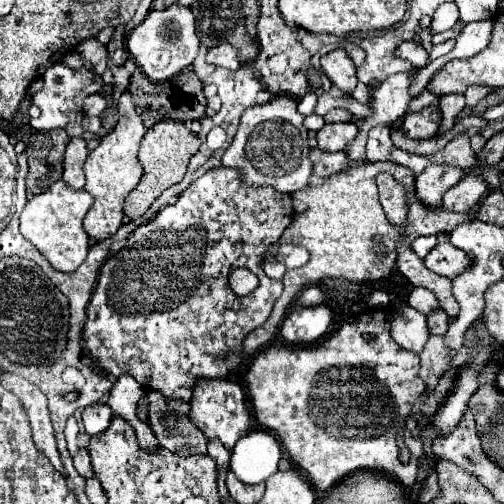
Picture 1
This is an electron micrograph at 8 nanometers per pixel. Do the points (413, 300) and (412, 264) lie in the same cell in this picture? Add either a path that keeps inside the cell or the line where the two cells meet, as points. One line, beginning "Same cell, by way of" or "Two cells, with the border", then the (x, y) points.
Two cells, with the border (414, 287), (423, 287), (432, 290), (435, 293), (435, 296), (437, 297), (437, 300), (439, 301), (440, 307), (442, 309)

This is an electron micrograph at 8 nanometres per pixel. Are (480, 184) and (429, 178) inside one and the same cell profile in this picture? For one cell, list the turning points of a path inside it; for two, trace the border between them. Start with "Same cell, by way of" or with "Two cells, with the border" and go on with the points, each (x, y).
Two cells, with the border (442, 205), (443, 194), (448, 192), (449, 188), (458, 184), (459, 180), (464, 178), (464, 176)

